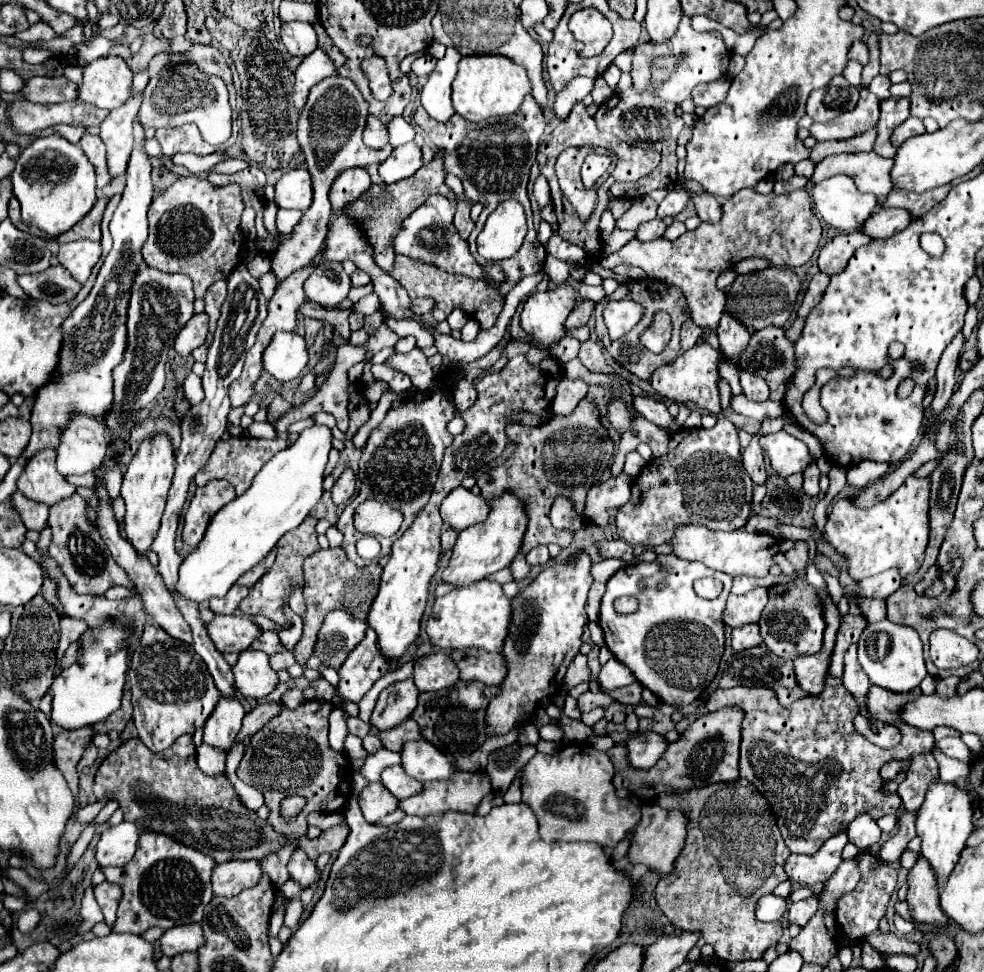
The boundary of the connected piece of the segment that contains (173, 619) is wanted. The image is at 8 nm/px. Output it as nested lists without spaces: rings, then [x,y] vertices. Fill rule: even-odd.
[[[98,481],[96,483],[96,493],[100,495],[100,509],[98,509],[98,521],[96,521],[96,527],[104,539],[104,543],[108,545],[108,549],[112,551],[112,557],[114,561],[128,573],[128,577],[132,577],[132,583],[134,583],[134,591],[142,597],[142,603],[144,603],[144,611],[166,631],[170,633],[172,637],[184,641],[184,643],[192,643],[192,633],[190,633],[190,627],[188,623],[184,621],[184,617],[180,615],[180,611],[176,609],[174,601],[172,601],[172,595],[168,593],[160,573],[150,565],[148,557],[140,557],[140,553],[136,553],[136,549],[132,549],[132,545],[128,545],[128,539],[124,539],[120,535],[120,529],[118,529],[118,523],[114,519],[114,513],[112,513],[112,507],[110,507],[110,501],[108,501],[108,493],[106,489],[102,487],[102,483]]]

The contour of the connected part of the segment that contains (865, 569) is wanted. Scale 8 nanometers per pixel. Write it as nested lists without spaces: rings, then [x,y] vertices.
[[[910,475],[886,501],[872,507],[858,507],[854,499],[838,499],[826,523],[826,539],[838,553],[848,557],[850,575],[858,581],[898,567],[900,575],[916,573],[928,545],[928,477]]]

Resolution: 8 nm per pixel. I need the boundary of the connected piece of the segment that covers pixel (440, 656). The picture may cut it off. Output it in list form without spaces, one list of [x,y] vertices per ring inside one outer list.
[[[432,653],[416,661],[414,665],[414,683],[418,691],[442,691],[460,681],[460,671],[448,653]]]

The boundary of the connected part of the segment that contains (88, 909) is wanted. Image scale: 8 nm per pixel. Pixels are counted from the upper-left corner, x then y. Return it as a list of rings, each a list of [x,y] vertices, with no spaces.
[[[89,885],[84,892],[81,904],[81,923],[77,929],[77,934],[83,935],[90,931],[97,923],[104,921],[102,911],[94,897],[94,886]]]

